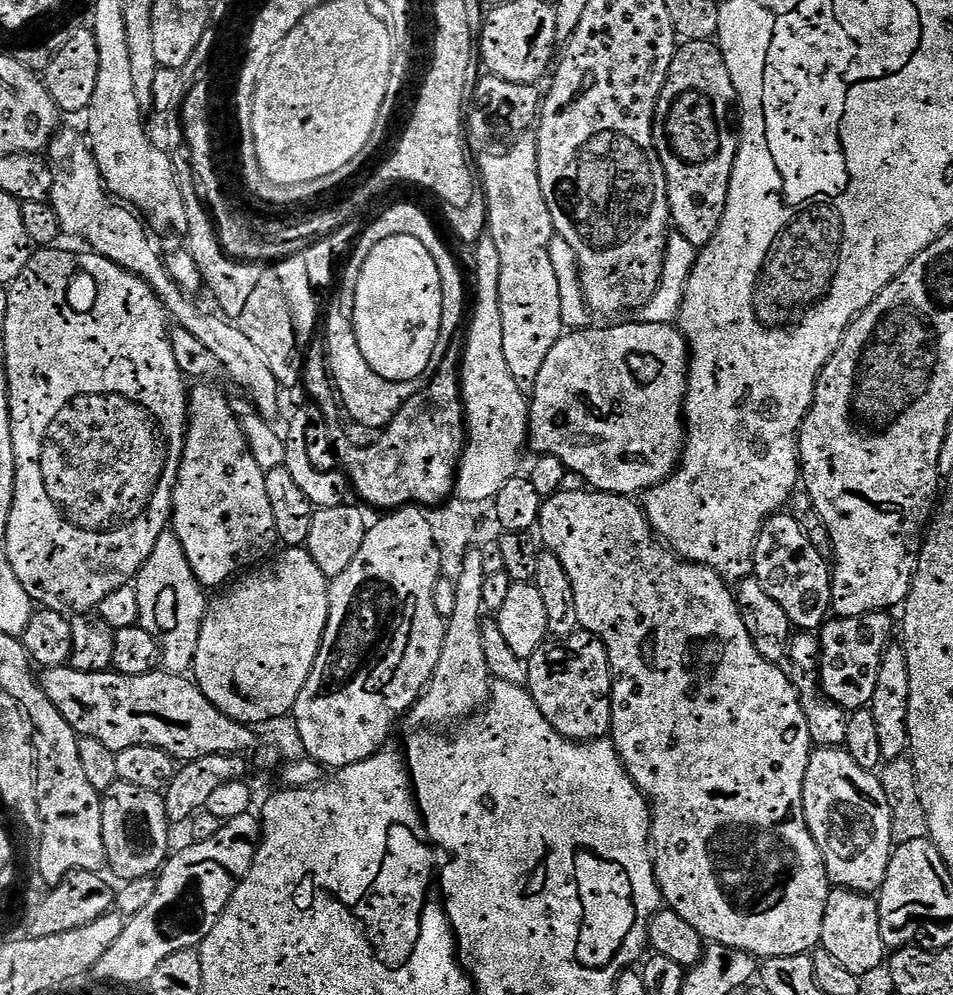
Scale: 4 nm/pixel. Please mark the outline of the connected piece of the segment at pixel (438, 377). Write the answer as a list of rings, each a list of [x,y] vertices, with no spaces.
[[[459,339],[450,342],[438,370],[432,375],[430,383],[422,391],[414,394],[400,407],[398,414],[386,425],[380,434],[384,437],[382,444],[374,448],[372,456],[360,459],[356,456],[342,456],[342,468],[351,487],[368,504],[380,510],[399,510],[405,506],[425,506],[440,504],[454,492],[456,474],[461,455],[466,443],[466,413],[461,400],[461,355],[462,344]]]

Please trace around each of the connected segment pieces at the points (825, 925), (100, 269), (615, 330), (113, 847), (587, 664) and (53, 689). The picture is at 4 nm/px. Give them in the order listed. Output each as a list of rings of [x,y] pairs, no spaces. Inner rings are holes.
[[[836,886],[829,891],[826,898],[826,912],[822,914],[820,944],[835,962],[856,977],[866,978],[880,963],[880,967],[885,963],[886,945],[882,942],[879,915],[880,906],[877,897],[867,892],[855,892],[850,888]]]
[[[40,250],[7,289],[6,326],[2,329],[8,375],[8,409],[12,415],[12,449],[16,459],[16,492],[12,495],[8,529],[2,537],[2,551],[8,555],[14,574],[18,574],[18,582],[31,594],[33,601],[47,611],[65,614],[88,614],[99,609],[106,594],[114,594],[114,590],[123,584],[135,581],[146,558],[154,554],[154,546],[158,546],[158,538],[169,529],[172,518],[174,472],[168,469],[168,463],[179,461],[183,456],[186,425],[190,420],[189,381],[174,358],[168,309],[160,303],[143,277],[135,276],[101,256],[92,254],[89,257],[86,272],[95,287],[96,300],[90,310],[82,311],[82,324],[66,324],[66,305],[69,302],[65,265],[57,259],[55,251]]]
[[[616,322],[613,328],[595,328],[589,326],[583,330],[572,330],[567,334],[561,336],[558,343],[552,347],[550,354],[546,354],[546,362],[542,362],[542,370],[538,370],[538,378],[536,384],[532,387],[530,393],[530,411],[528,413],[528,440],[530,441],[530,448],[533,453],[543,454],[546,456],[553,456],[563,462],[565,469],[574,474],[580,474],[584,479],[585,485],[589,489],[598,492],[609,492],[615,496],[630,496],[635,497],[637,494],[643,493],[645,490],[655,488],[657,484],[662,484],[665,477],[665,472],[672,467],[673,462],[680,460],[684,451],[684,441],[686,439],[686,421],[684,418],[684,400],[688,397],[688,370],[690,367],[690,349],[687,340],[684,339],[684,333],[680,331],[679,327],[672,324],[645,324],[637,322],[637,324],[620,324],[624,322]]]
[[[117,779],[116,784],[110,786],[102,793],[100,801],[102,806],[102,842],[104,843],[104,859],[107,867],[112,867],[116,876],[121,876],[121,881],[141,880],[143,876],[155,877],[169,859],[168,830],[170,823],[166,814],[164,797],[159,791],[142,786],[134,786],[130,782]]]
[[[577,630],[559,642],[545,642],[529,658],[529,680],[527,690],[534,698],[539,716],[546,718],[550,726],[567,740],[587,742],[605,739],[612,731],[612,665],[608,663],[608,652],[597,636]]]
[[[71,666],[49,668],[43,673],[44,693],[58,706],[58,710],[70,722],[70,726],[81,737],[94,736],[111,752],[121,752],[132,746],[154,746],[164,748],[176,762],[187,762],[207,755],[247,754],[253,751],[251,727],[237,724],[222,710],[218,710],[202,694],[195,679],[184,674],[173,674],[167,670],[153,670],[141,676],[123,676],[121,672],[77,672]]]

